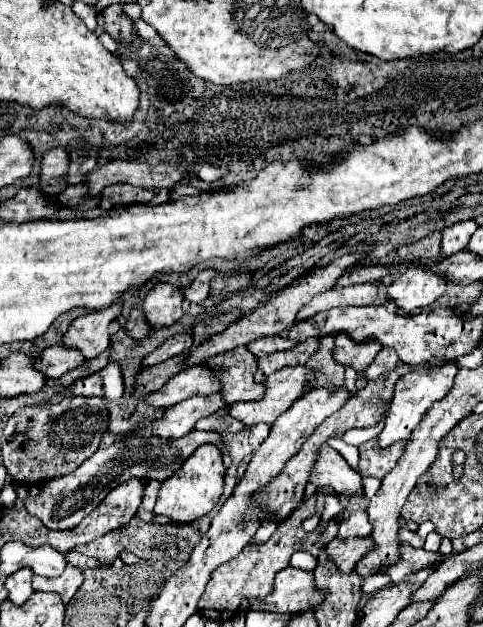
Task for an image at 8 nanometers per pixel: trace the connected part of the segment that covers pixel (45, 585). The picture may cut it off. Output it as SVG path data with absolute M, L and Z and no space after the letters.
M68 565L64 569L64 573L60 577L54 577L54 579L34 575L32 587L34 587L34 591L56 591L56 593L60 593L62 601L68 603L74 597L74 593L78 591L78 587L82 585L82 581L84 581L82 571L74 565Z

